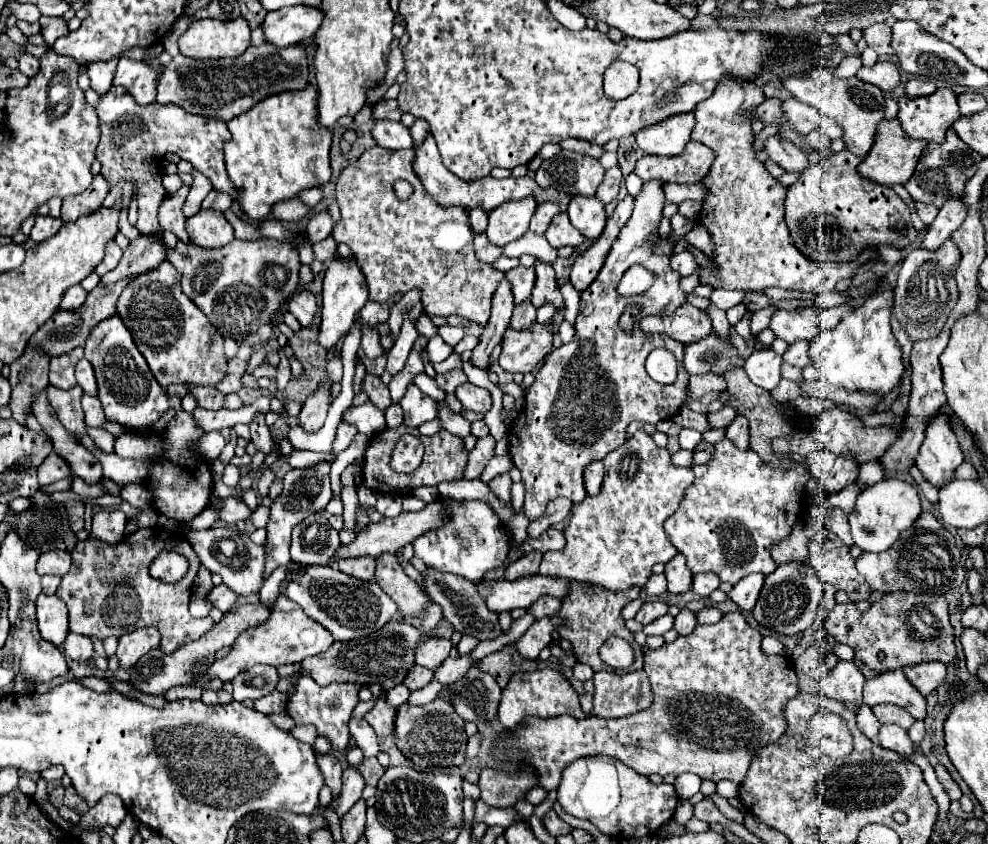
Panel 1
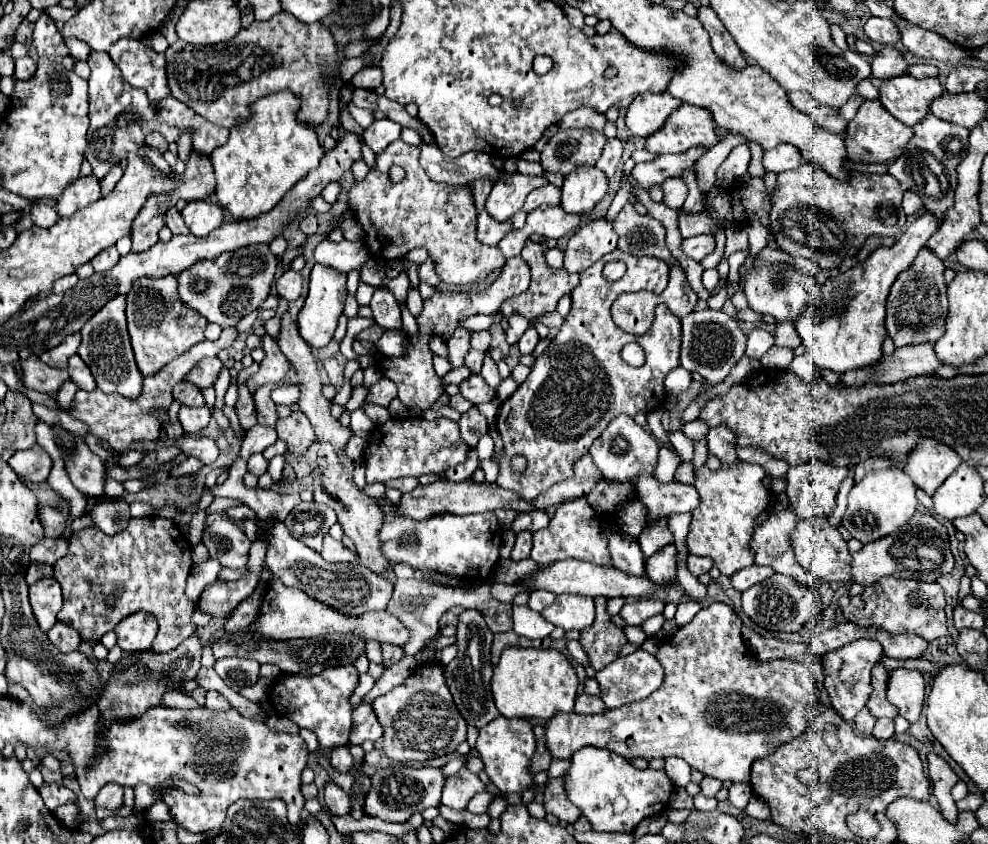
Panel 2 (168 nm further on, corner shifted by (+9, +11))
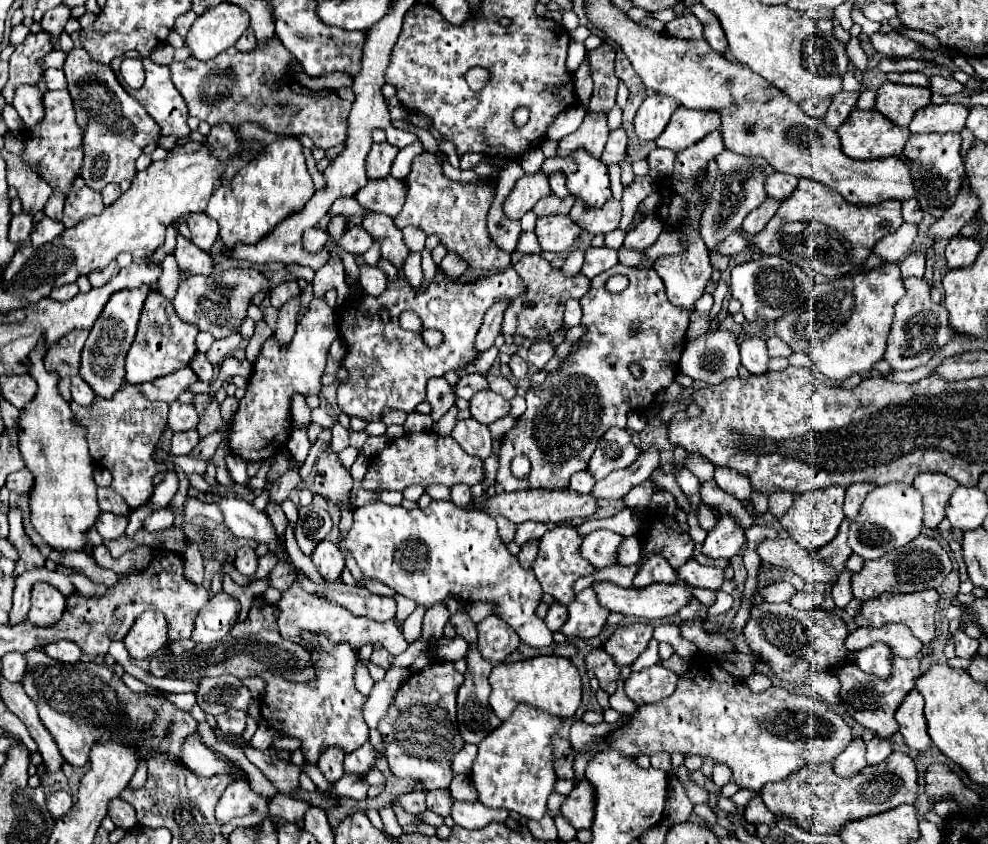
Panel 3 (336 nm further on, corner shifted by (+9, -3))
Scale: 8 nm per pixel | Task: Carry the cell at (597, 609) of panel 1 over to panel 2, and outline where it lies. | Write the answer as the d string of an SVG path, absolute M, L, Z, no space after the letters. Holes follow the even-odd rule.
M595 597L595 621L589 629L581 631L579 643L597 671L613 663L619 657L621 647L627 643L623 629L617 627L607 613L605 597Z

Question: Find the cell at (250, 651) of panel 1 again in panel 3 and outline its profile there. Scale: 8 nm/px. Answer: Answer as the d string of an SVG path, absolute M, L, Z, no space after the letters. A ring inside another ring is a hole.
M293 583L281 597L281 601L277 603L281 613L277 617L277 623L279 623L279 633L293 641L293 643L303 643L301 639L301 629L307 629L311 633L325 633L329 637L329 641L335 641L335 643L355 643L361 645L361 643L367 643L367 641L381 641L383 647L391 653L391 655L401 655L405 649L407 649L407 641L403 637L403 633L399 631L397 623L391 619L391 621L373 621L373 619L363 619L363 617L357 617L357 615L351 615L345 607L339 607L337 603L327 603L327 599L319 599L317 595L311 595L307 591L303 591L303 587L299 587L297 583Z

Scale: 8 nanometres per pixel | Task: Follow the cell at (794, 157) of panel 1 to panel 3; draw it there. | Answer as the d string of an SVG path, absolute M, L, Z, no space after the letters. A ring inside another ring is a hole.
M773 173L765 179L765 193L775 201L785 201L797 187L797 177L787 173Z

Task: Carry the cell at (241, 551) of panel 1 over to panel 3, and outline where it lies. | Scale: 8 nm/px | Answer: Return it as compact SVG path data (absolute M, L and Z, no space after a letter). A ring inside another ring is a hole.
M241 547L239 551L237 551L237 557L235 557L235 561L233 561L233 565L235 565L235 569L239 571L239 573L243 573L243 575L253 575L255 571L257 571L257 553L255 553L255 549L251 549L251 547Z

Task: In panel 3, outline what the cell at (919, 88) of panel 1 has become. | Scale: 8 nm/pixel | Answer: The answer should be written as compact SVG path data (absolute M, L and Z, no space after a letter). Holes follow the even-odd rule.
M941 75L931 77L931 87L939 95L953 95L953 93L965 91L965 85L961 85L959 81L955 81L951 77L941 77Z

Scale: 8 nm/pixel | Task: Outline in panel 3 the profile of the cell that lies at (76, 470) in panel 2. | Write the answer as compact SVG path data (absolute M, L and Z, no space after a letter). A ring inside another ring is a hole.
M105 487L105 489L99 489L99 505L103 511L109 511L109 513L115 513L115 515L131 515L133 509L127 507L127 503L123 501L123 497L119 497L111 487Z

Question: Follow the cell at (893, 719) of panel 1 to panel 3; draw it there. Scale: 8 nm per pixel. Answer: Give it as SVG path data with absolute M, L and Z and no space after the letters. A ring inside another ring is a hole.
M895 657L893 671L887 679L881 679L877 675L867 675L857 665L849 665L849 663L835 669L835 675L841 683L841 701L847 715L855 719L859 725L863 725L865 729L869 729L873 735L889 739L893 733L899 731L899 725L895 721L895 711L899 709L899 703L903 703L907 693L913 689L915 685L913 679L921 675L921 669L919 669L917 657L911 657L911 659Z

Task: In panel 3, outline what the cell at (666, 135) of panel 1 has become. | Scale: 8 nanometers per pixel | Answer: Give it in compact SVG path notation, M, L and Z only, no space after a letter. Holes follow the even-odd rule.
M649 95L635 115L635 131L639 139L657 139L657 135L667 127L677 105L679 103L667 95Z

